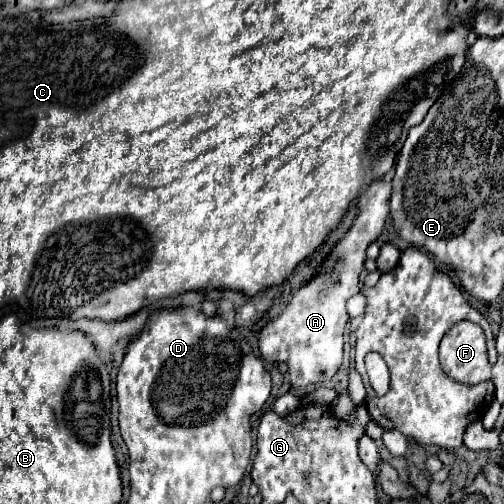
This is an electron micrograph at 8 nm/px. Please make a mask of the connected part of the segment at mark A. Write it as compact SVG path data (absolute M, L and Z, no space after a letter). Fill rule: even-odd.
M376 180L368 186L366 192L358 196L356 218L352 228L344 238L332 248L332 252L322 260L316 274L292 292L286 308L272 318L258 336L260 354L268 362L286 362L290 366L290 386L304 388L310 384L330 380L342 364L342 346L344 346L344 326L348 320L346 302L360 292L360 272L366 260L366 248L374 242L386 222L388 202L390 202L392 184L386 180Z

